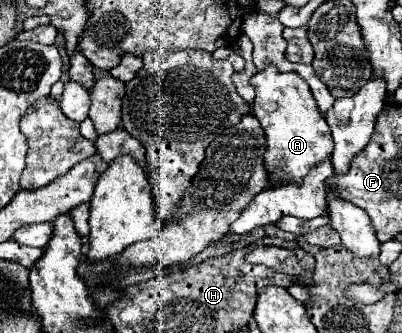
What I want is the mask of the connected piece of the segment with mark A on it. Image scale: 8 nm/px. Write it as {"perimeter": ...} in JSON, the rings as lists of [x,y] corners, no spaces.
{"perimeter":[[[269,62],[253,76],[253,88],[253,114],[267,136],[265,168],[269,172],[269,180],[273,188],[289,182],[301,184],[309,168],[333,152],[333,138],[325,116],[319,112],[307,82],[297,72],[279,72],[277,66]]]}

